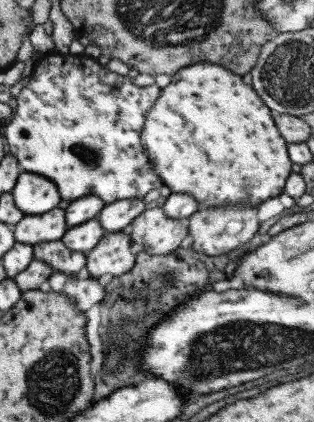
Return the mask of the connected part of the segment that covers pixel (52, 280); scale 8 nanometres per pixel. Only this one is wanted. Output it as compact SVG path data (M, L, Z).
M53 271L47 280L50 291L64 293L82 312L90 309L94 303L99 303L104 297L104 289L99 285L98 279L85 274L64 275L60 271Z

